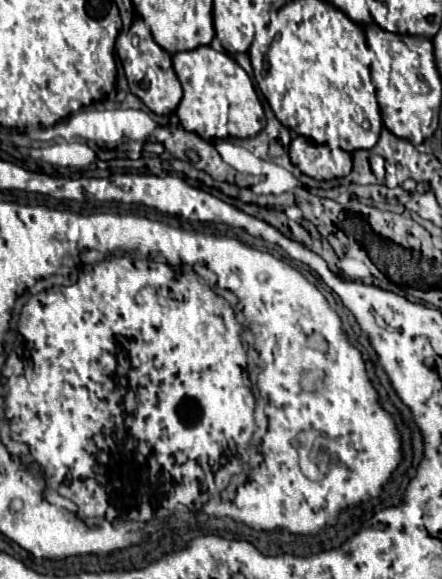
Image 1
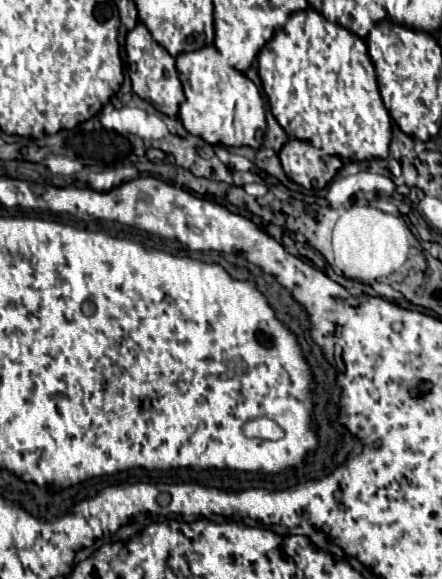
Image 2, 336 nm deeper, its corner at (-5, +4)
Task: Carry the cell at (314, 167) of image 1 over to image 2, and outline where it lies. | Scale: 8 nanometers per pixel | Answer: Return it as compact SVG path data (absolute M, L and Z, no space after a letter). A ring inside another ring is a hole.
M289 139L279 151L279 159L285 175L305 189L327 187L341 169L339 157L325 155L307 141L299 139Z

